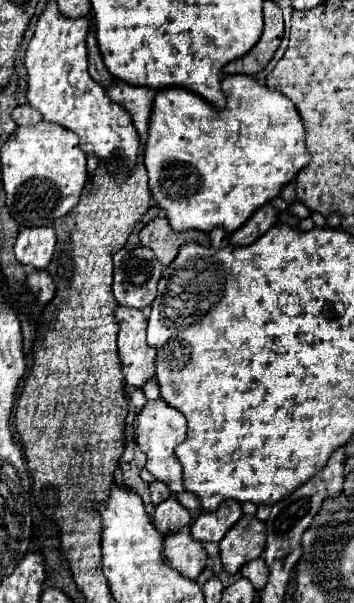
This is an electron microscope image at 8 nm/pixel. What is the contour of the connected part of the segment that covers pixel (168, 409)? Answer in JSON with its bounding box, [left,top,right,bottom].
[133,399,187,493]

